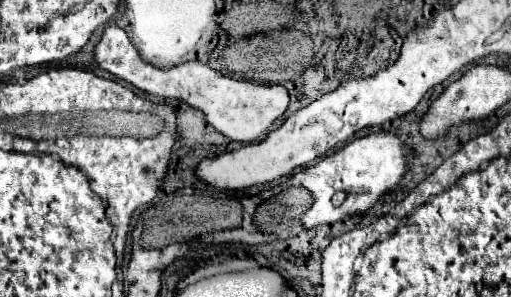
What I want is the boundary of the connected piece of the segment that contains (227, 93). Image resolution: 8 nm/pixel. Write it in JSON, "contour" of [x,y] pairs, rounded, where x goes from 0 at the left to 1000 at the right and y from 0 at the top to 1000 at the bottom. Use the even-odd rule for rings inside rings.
{"contour":[[[223,81],[204,94],[196,141],[184,155],[184,202],[200,236],[262,283],[290,316],[368,343],[376,364],[399,377],[407,414],[454,475],[497,478],[509,458],[524,451],[528,424],[560,377],[568,350],[568,323],[556,290],[454,269],[395,209],[364,209],[333,236],[313,236],[278,202],[270,168],[250,135],[247,108]]]}

